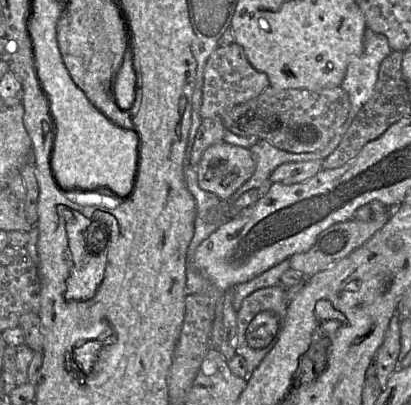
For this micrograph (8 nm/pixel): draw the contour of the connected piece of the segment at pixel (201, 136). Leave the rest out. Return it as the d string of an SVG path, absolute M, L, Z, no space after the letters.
M222 117L204 119L197 130L192 147L187 145L188 163L197 165L207 148L224 141L225 131Z

